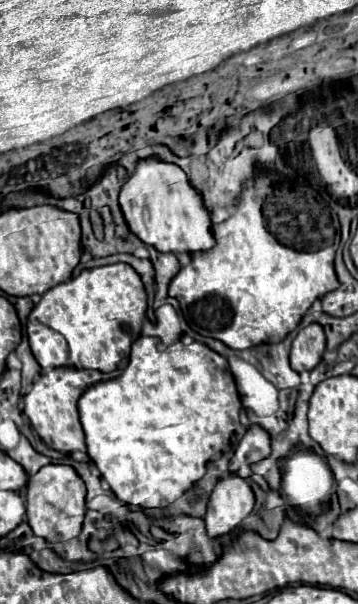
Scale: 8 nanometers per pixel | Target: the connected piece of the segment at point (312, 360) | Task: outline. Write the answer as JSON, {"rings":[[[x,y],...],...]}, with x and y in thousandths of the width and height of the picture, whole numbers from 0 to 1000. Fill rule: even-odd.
{"rings":[[[863,536],[835,546],[813,576],[813,609],[824,616],[874,613],[908,583],[908,550],[891,536]]]}

